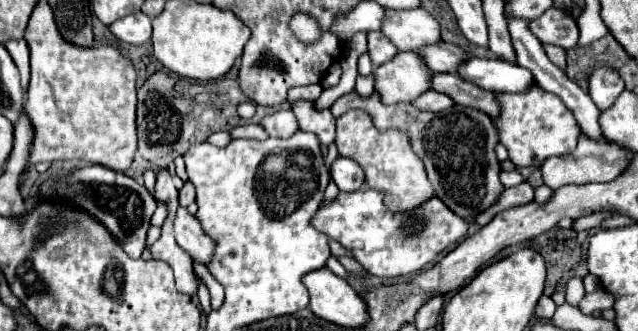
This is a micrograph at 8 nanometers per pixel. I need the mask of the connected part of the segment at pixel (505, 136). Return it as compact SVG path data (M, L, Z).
M533 81L533 89L527 89L525 93L497 93L495 97L499 103L499 115L495 119L499 143L507 147L515 167L541 167L545 159L571 153L577 147L581 127L555 93L541 89Z

